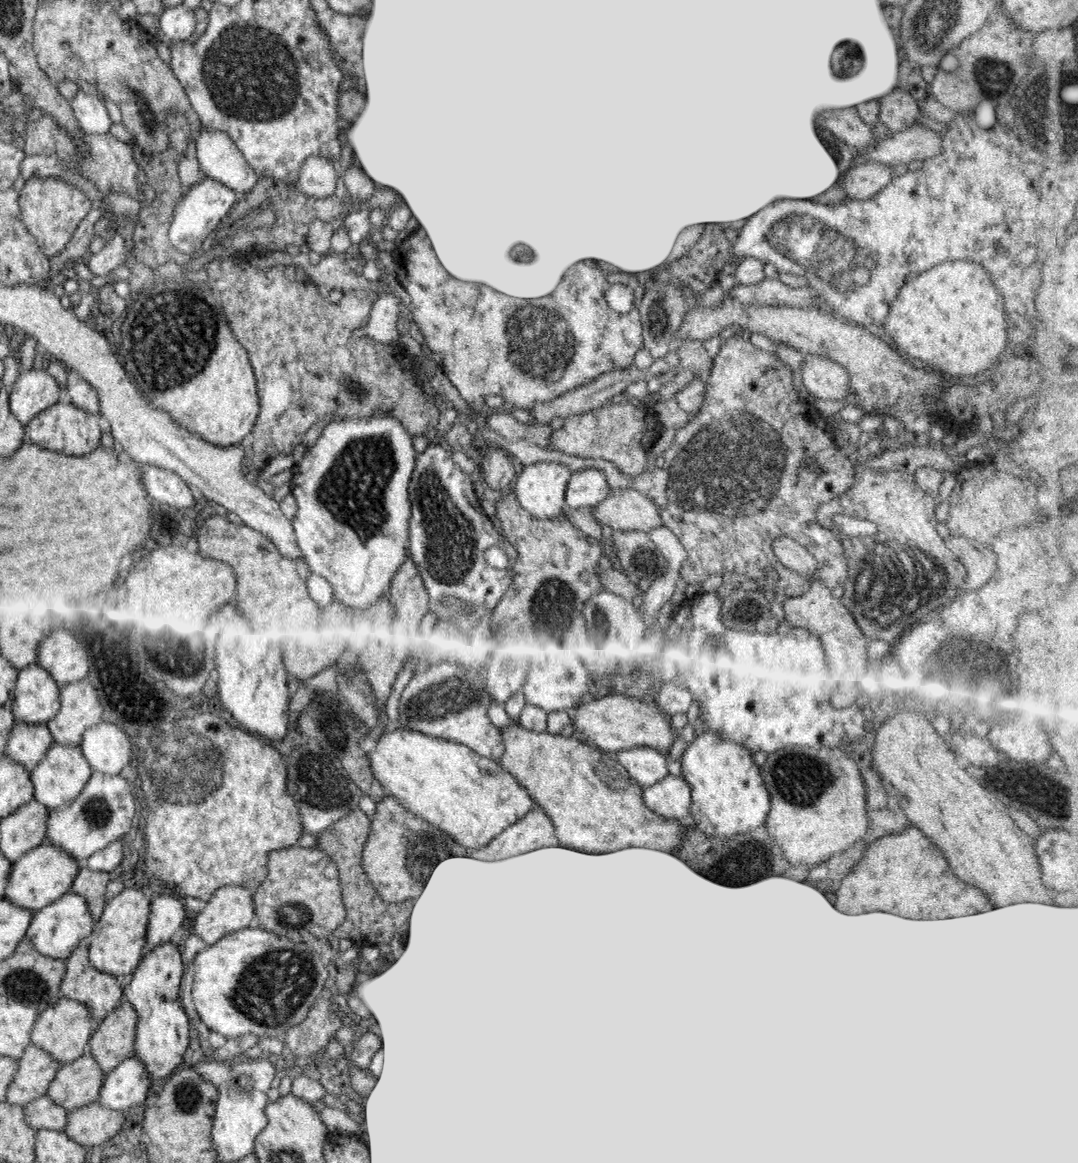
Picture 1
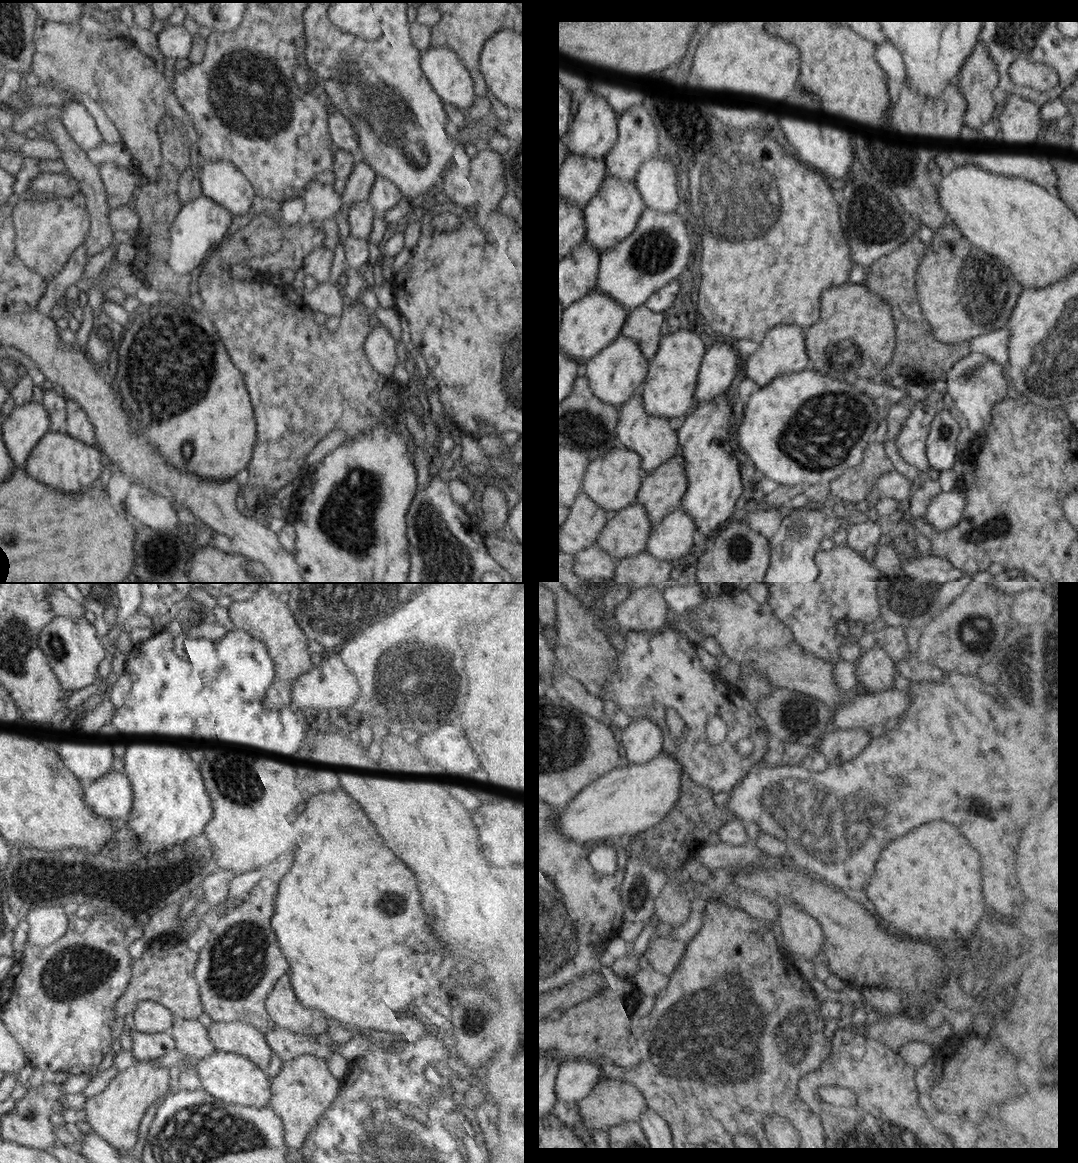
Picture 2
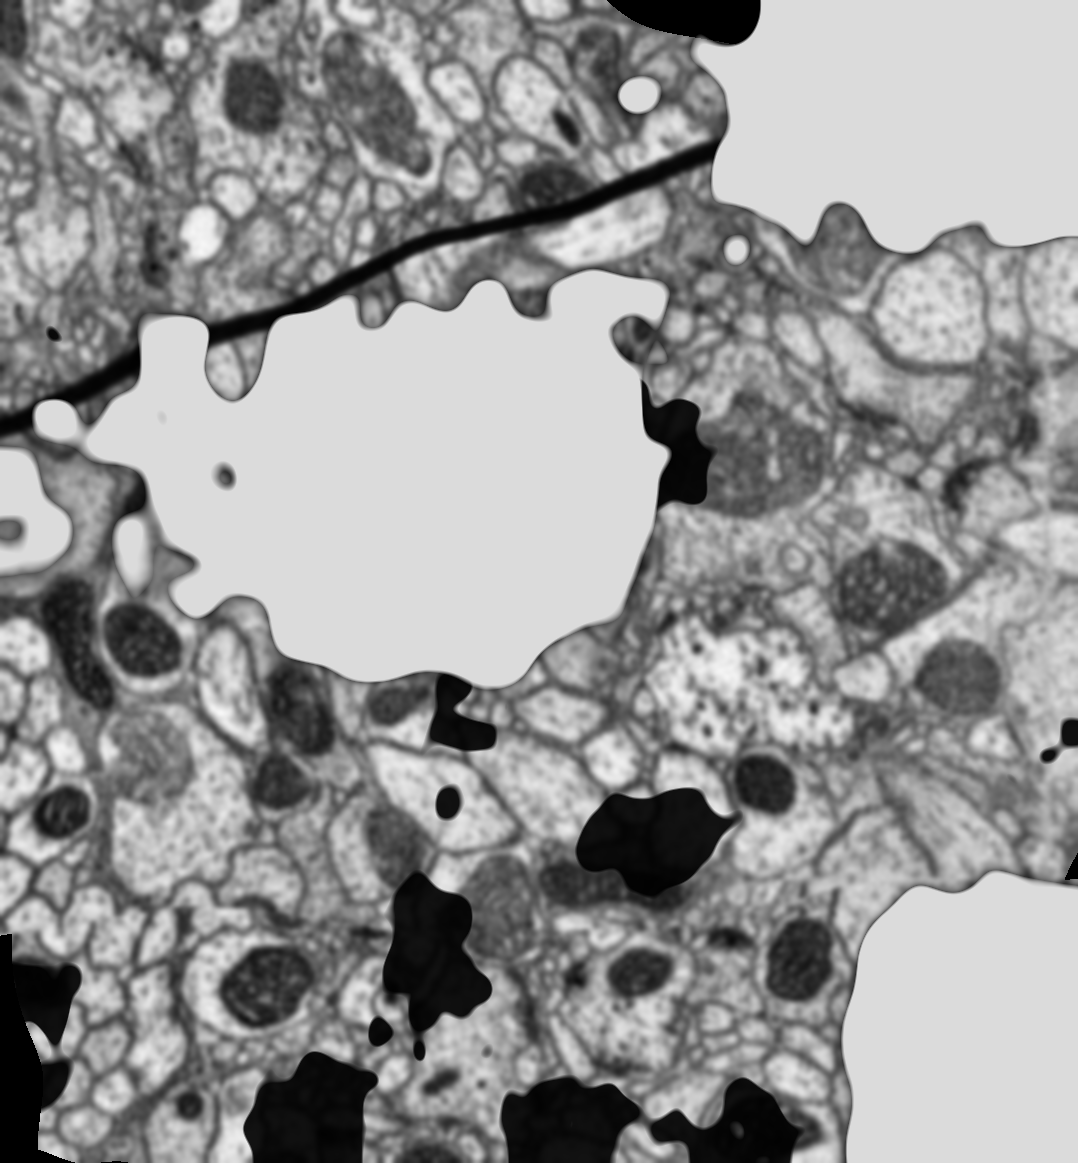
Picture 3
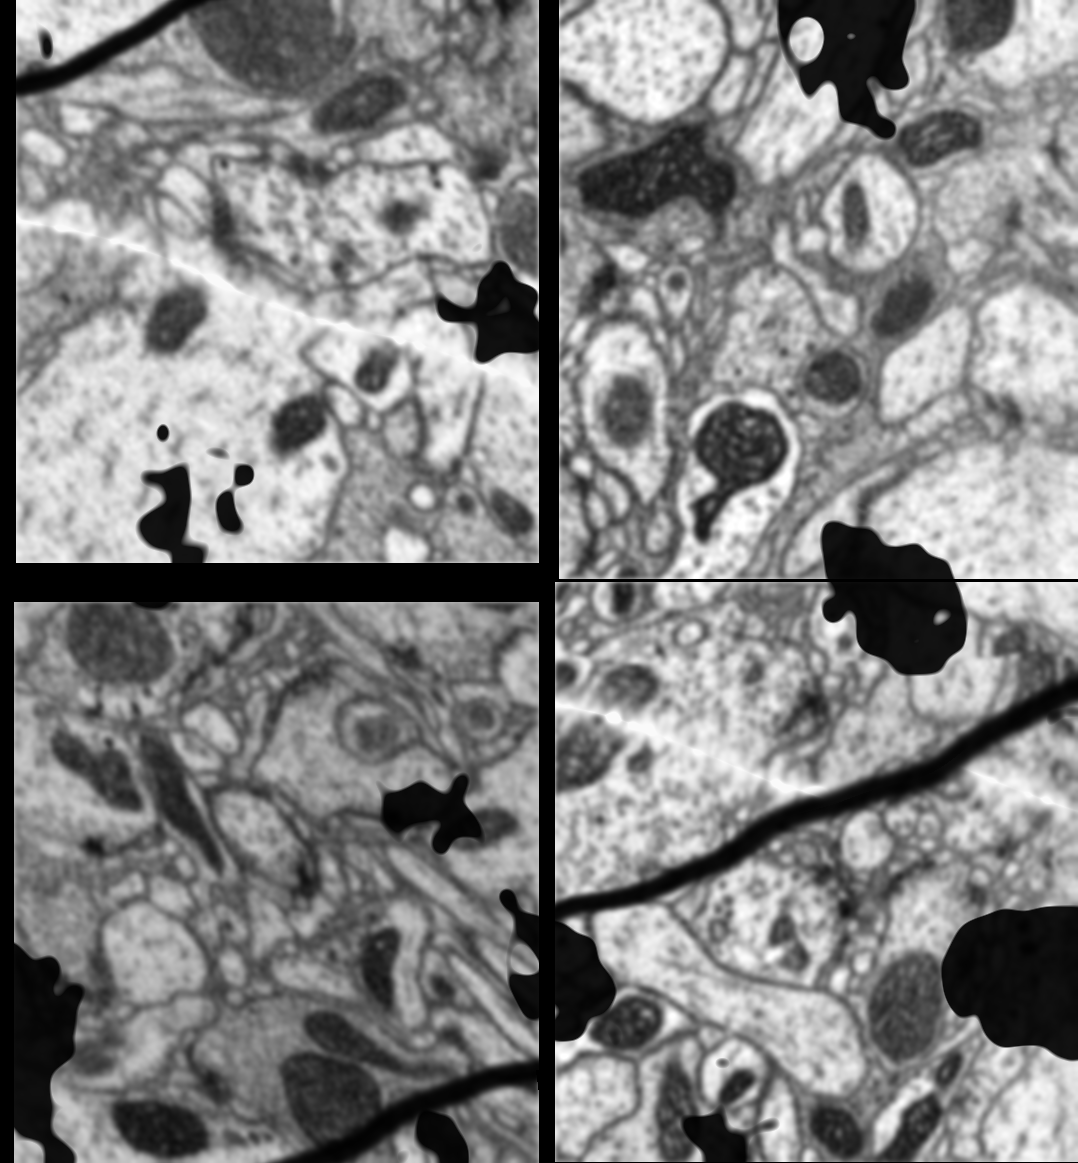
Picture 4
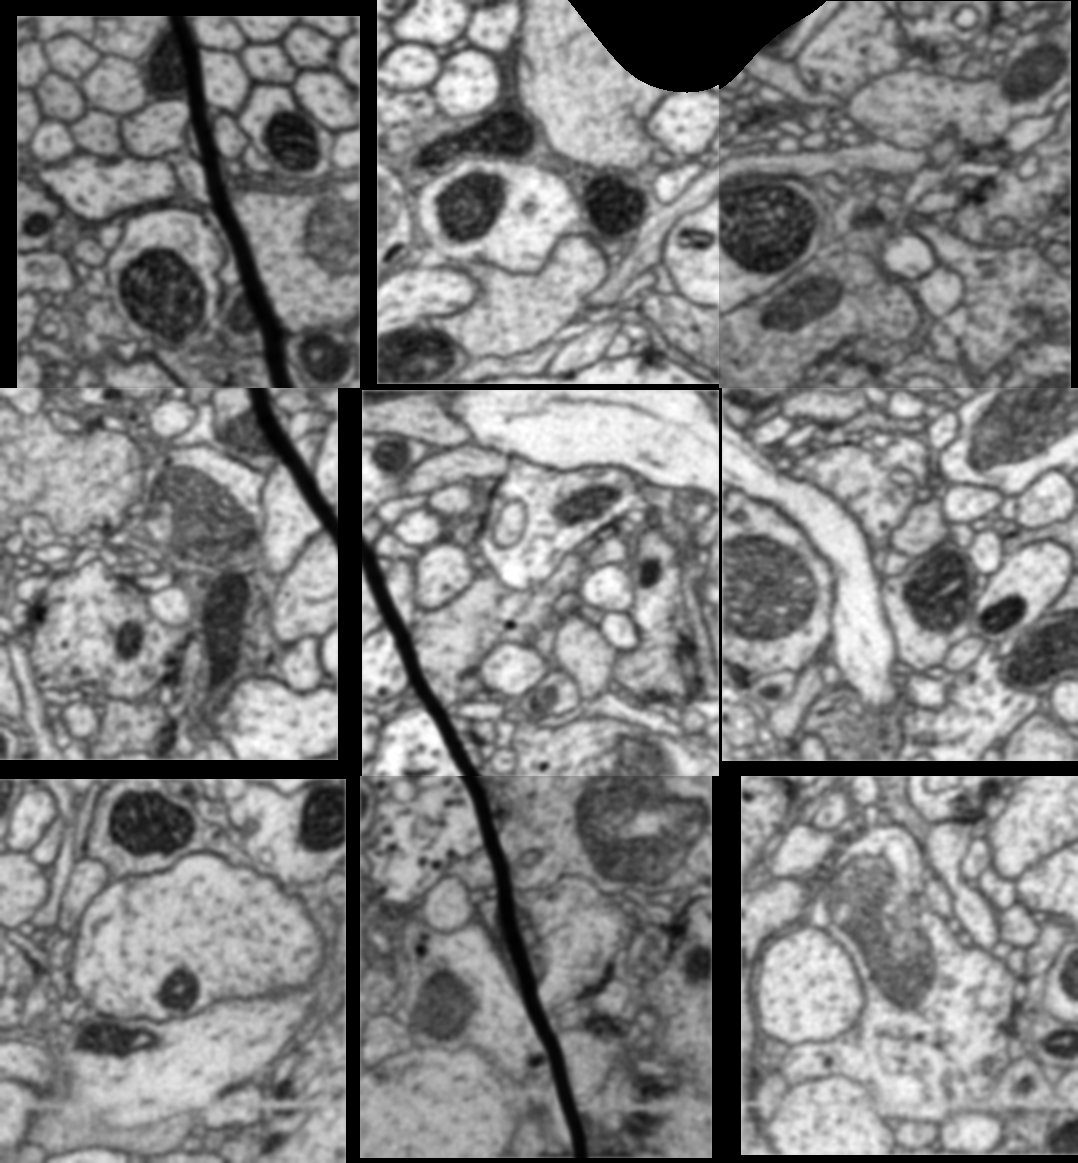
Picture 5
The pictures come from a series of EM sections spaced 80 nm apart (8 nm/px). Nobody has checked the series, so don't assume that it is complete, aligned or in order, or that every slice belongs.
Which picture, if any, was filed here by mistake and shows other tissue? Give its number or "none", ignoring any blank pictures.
4

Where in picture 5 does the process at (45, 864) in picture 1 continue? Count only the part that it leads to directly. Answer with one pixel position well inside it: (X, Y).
(216, 78)

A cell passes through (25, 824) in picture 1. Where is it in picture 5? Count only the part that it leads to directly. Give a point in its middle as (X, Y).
(265, 63)

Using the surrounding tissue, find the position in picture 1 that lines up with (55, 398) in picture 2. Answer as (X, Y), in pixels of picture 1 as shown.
(57, 372)

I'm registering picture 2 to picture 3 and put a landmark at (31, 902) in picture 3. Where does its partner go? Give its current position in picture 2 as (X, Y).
(617, 351)

